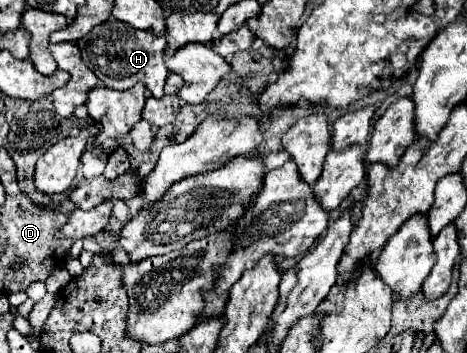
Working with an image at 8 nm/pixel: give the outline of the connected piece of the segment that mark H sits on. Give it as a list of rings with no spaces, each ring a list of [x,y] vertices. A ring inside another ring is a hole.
[[[110,17],[104,25],[98,25],[88,35],[84,35],[76,45],[82,51],[82,59],[98,75],[104,87],[132,89],[136,83],[144,83],[152,93],[152,97],[162,99],[164,83],[170,73],[164,65],[164,49],[166,49],[164,41],[166,39],[156,37],[154,31],[140,31]],[[112,41],[118,41],[118,47],[112,47]]]

